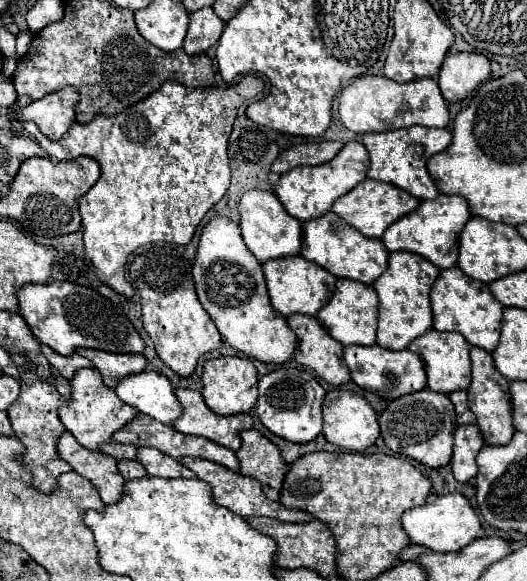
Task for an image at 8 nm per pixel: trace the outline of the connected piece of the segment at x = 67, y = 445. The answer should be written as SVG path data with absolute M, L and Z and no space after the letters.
M65 432L57 442L59 456L71 464L71 468L89 478L105 504L115 504L123 496L123 476L119 472L117 460L103 452L93 452L81 446L71 432Z

